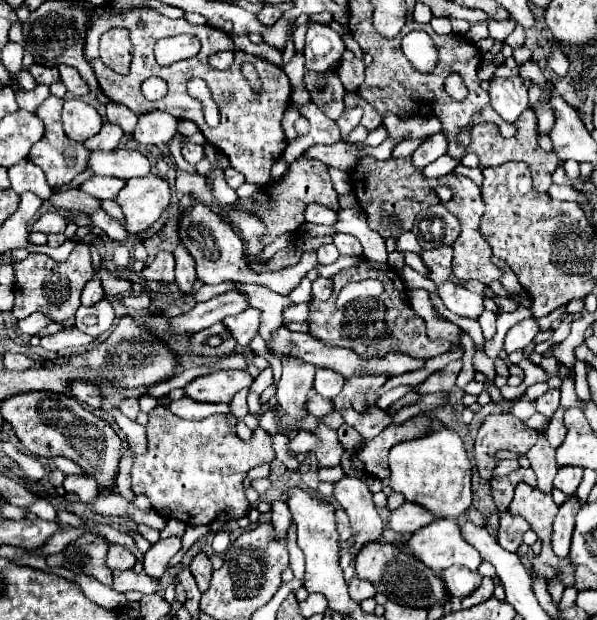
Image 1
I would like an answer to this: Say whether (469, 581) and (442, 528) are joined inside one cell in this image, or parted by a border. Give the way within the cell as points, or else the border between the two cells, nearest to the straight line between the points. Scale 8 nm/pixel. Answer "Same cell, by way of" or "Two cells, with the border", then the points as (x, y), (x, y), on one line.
Two cells, with the border (440, 574), (441, 571), (443, 571), (443, 569), (448, 569), (452, 566), (463, 566), (471, 569), (471, 571), (478, 571)

